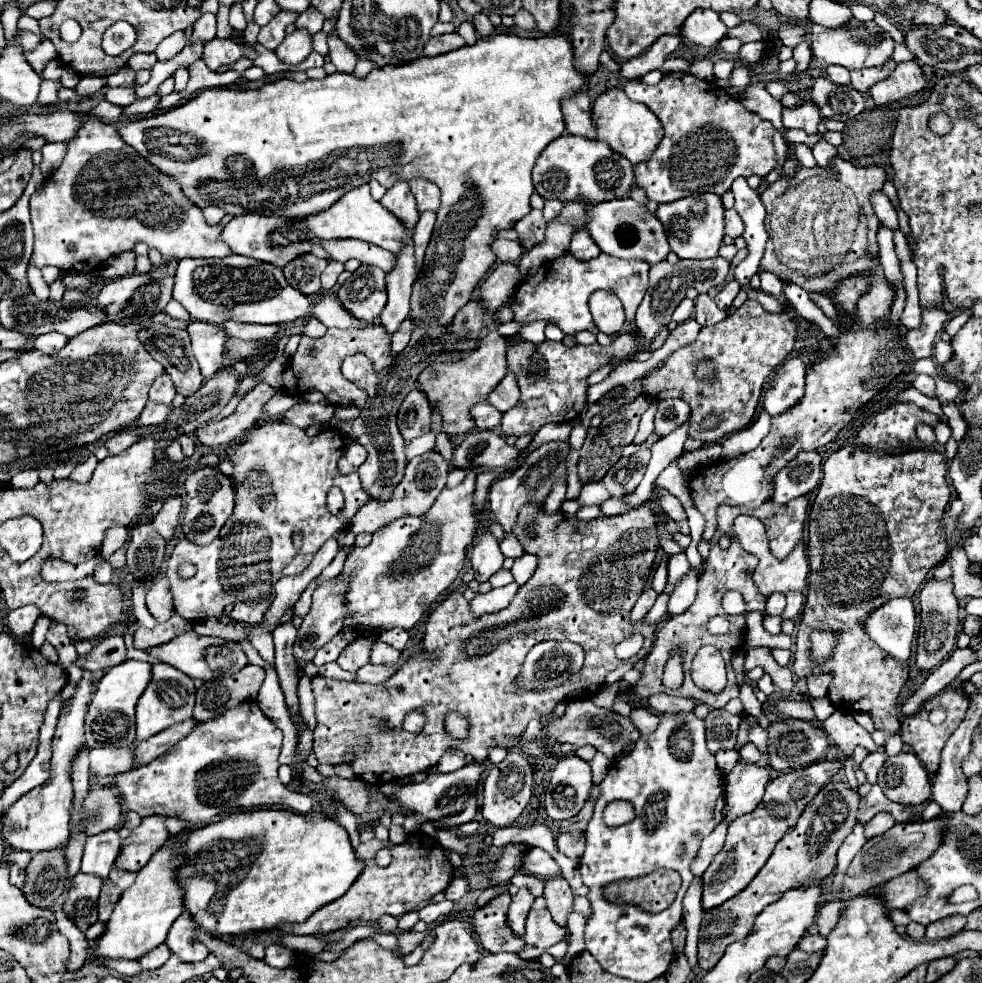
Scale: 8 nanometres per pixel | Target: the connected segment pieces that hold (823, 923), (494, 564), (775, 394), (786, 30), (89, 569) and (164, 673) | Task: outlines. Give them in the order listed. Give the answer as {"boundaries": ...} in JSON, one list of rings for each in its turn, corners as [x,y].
{"boundaries":[[[[843,900],[827,902],[821,906],[819,916],[817,916],[817,930],[821,936],[827,936],[833,930],[833,926],[837,924],[837,916],[839,916],[841,908],[843,908]]],[[[481,530],[475,536],[475,540],[469,548],[469,558],[471,558],[471,566],[475,570],[477,582],[489,580],[497,570],[503,568],[503,560],[505,560],[505,556],[499,550],[499,542],[487,530]]],[[[799,356],[787,358],[771,376],[765,396],[763,408],[771,416],[779,416],[799,404],[805,386],[805,362]]],[[[783,24],[781,28],[779,28],[779,40],[783,42],[783,46],[789,46],[789,48],[795,48],[801,40],[803,40],[803,36],[805,36],[805,30],[801,28],[801,26],[793,26],[793,24]]],[[[101,554],[87,560],[85,564],[69,564],[61,558],[49,558],[41,566],[41,578],[45,578],[47,582],[55,582],[55,584],[57,582],[67,582],[67,580],[77,580],[77,578],[93,574],[97,564],[101,564],[101,562],[103,562]]],[[[153,664],[153,676],[149,686],[145,688],[145,692],[141,694],[137,708],[135,708],[135,716],[137,716],[137,740],[147,740],[149,736],[191,718],[193,706],[195,706],[195,686],[193,680],[179,672],[177,668],[169,666],[169,664]]]]}

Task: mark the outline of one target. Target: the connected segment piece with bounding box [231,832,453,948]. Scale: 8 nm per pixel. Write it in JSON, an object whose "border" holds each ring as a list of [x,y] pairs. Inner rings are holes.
{"border":[[[419,832],[407,834],[405,842],[397,844],[397,846],[391,842],[379,842],[379,840],[361,844],[357,848],[357,858],[365,864],[365,868],[363,868],[361,876],[353,882],[353,888],[349,888],[349,892],[345,892],[345,896],[333,900],[333,904],[325,904],[325,908],[319,908],[303,924],[281,924],[279,930],[275,930],[275,932],[261,932],[253,938],[235,938],[235,940],[231,940],[231,944],[245,948],[247,944],[261,940],[261,942],[265,942],[265,946],[269,946],[273,942],[279,942],[279,936],[283,936],[283,934],[325,934],[325,932],[343,928],[349,922],[359,922],[359,920],[375,922],[383,914],[391,914],[391,916],[399,918],[405,912],[423,908],[427,902],[433,900],[433,896],[439,890],[445,890],[453,878],[453,866],[449,864],[447,856],[443,854],[443,848],[437,844],[437,840],[427,838]],[[379,848],[391,850],[393,860],[387,868],[377,866],[373,860],[375,852]]]}

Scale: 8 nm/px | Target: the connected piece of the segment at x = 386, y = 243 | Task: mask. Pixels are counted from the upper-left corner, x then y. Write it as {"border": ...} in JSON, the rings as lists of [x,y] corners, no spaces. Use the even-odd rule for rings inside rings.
{"border":[[[363,184],[363,186],[349,190],[329,210],[325,210],[317,216],[309,216],[303,220],[287,220],[287,218],[245,214],[245,216],[233,218],[221,232],[221,240],[231,248],[233,254],[249,256],[259,262],[271,262],[279,268],[283,268],[287,262],[291,262],[297,254],[303,254],[299,250],[297,252],[293,250],[295,244],[301,246],[307,240],[315,242],[315,240],[323,240],[323,238],[325,240],[329,240],[329,238],[357,238],[357,240],[377,244],[379,248],[397,254],[407,244],[409,230],[405,228],[405,224],[401,224],[401,220],[391,216],[391,212],[385,210],[385,206],[381,202],[373,200],[369,194],[369,186]],[[287,246],[291,248],[291,252]]]}

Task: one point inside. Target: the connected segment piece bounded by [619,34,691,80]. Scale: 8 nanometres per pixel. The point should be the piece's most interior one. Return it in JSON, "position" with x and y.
{"position":[655,58]}

